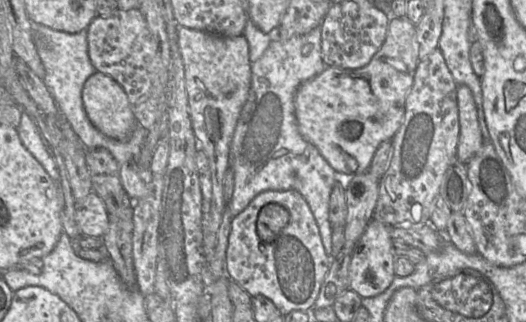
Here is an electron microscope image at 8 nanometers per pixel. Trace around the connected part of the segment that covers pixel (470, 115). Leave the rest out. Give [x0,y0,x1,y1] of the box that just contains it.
[457,86,484,164]

